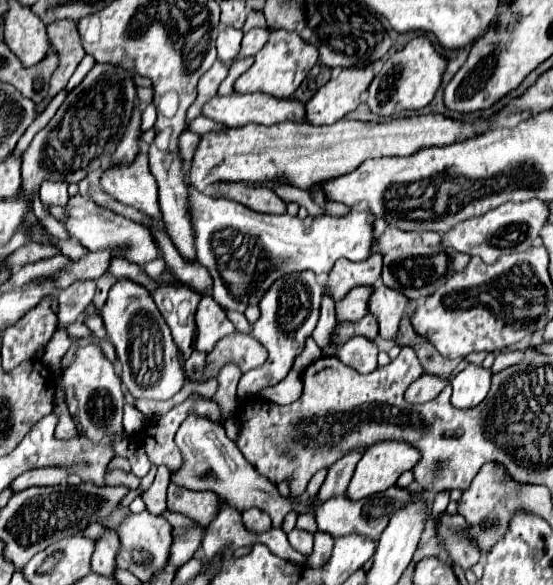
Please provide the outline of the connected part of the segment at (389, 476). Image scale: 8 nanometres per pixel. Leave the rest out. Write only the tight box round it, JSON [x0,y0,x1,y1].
[346,443,420,501]

